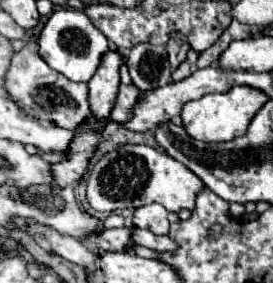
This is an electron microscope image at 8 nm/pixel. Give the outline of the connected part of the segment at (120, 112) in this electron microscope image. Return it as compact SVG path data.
M119 84L119 94L117 94L111 114L107 116L107 122L117 122L117 124L129 122L133 118L133 110L135 110L135 104L139 102L139 98L141 98L139 88L135 88L133 84L129 84L129 86Z

